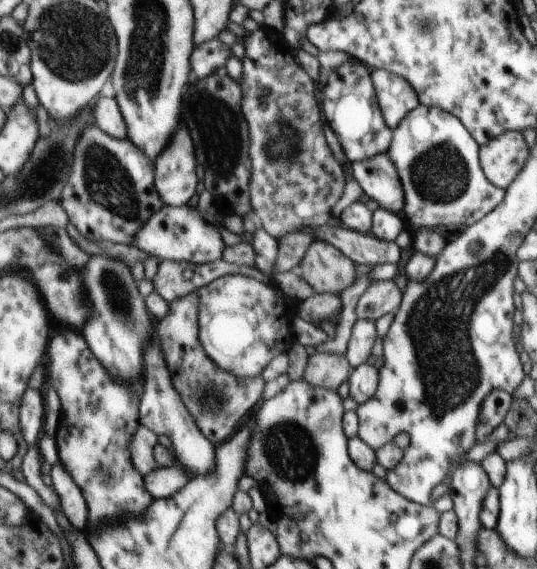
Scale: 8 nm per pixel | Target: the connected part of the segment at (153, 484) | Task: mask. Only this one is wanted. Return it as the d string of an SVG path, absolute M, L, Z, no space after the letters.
M178 463L170 467L157 467L143 477L144 487L153 498L166 498L180 491L188 483L188 473Z

